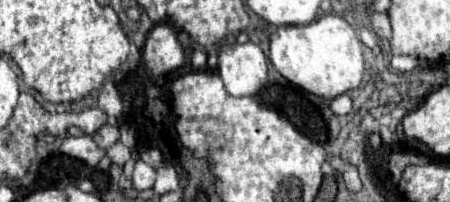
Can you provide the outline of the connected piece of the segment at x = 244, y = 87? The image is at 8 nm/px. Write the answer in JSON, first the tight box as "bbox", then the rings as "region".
{"bbox":[218,41,268,95],"region":[[[250,41],[224,45],[218,53],[218,75],[230,95],[256,95],[268,77],[266,55]]]}

